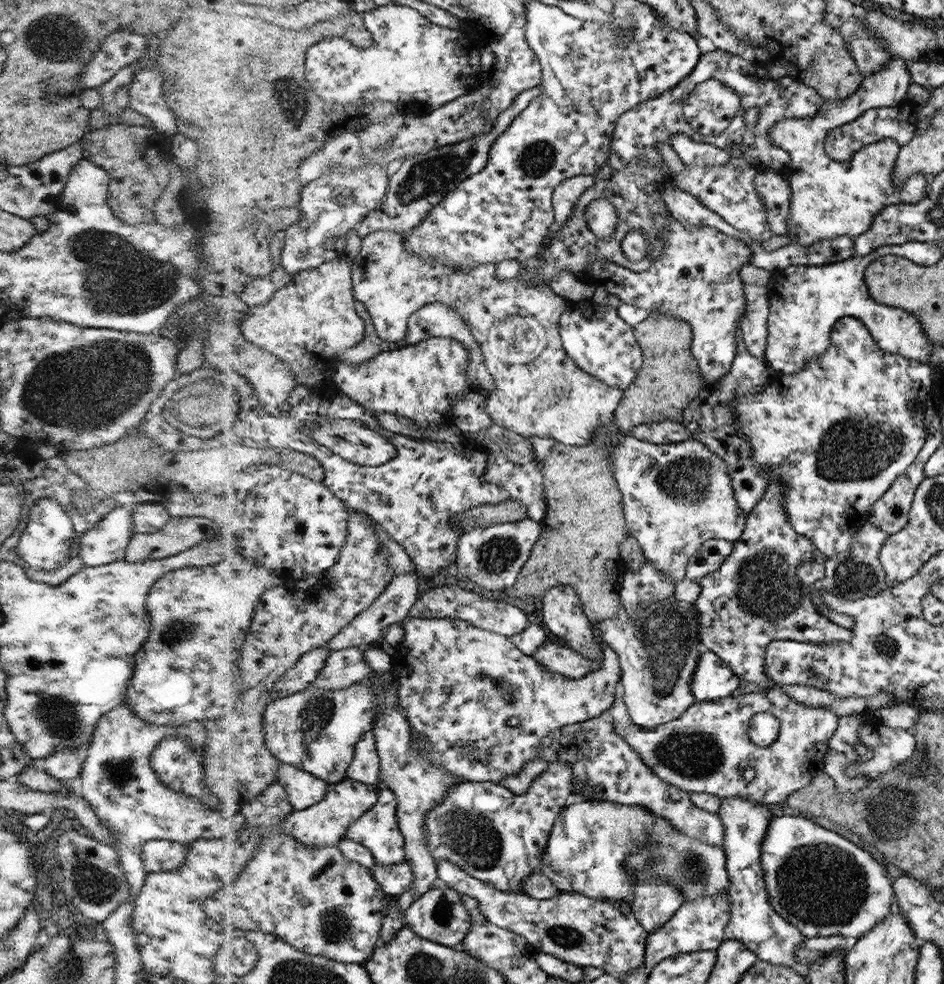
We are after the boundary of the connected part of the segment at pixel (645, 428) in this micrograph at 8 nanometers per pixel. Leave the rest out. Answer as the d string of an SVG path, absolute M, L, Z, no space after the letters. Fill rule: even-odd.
M653 421L638 425L632 431L632 437L650 444L674 444L691 437L688 428L678 421Z

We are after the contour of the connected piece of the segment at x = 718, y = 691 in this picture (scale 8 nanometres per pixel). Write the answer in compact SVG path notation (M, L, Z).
M715 651L699 654L690 686L695 698L702 701L730 697L740 686L741 678Z

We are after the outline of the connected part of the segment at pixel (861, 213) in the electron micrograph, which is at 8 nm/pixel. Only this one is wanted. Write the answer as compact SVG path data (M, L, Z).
M894 58L889 63L883 64L883 66L885 67L882 67L882 70L865 76L862 85L852 96L825 101L818 109L818 112L808 119L782 119L775 122L767 132L769 141L791 156L791 166L789 172L786 173L793 192L791 221L787 233L793 236L793 243L797 245L807 247L814 245L816 241L843 237L844 235L854 238L859 237L871 228L875 217L884 207L900 203L913 205L926 197L926 180L924 180L924 176L912 175L902 186L895 186L896 162L901 147L893 138L882 139L873 142L871 145L863 146L850 160L842 162L828 157L824 151L824 138L833 128L851 123L870 108L899 106L906 99L908 89L912 83L909 63L903 59Z

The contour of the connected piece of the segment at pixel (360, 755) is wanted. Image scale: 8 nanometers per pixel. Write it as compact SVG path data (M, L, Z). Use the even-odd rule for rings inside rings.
M374 731L367 732L356 749L355 761L348 769L347 778L369 785L379 785L382 774L381 756Z

